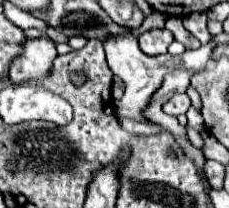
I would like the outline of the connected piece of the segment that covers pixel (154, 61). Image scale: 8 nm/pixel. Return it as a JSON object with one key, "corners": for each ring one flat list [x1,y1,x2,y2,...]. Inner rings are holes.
{"corners":[[123,34,123,36,117,36,113,40,107,40,105,42,105,54,107,54,107,64,109,68,113,70,115,76,119,76,123,82,125,82,125,94,123,98,115,104,115,114,117,116,125,116,125,118,131,118,131,120,137,120,137,122,143,122,143,124,151,124,145,116,143,116,143,110,149,106,151,102,151,96,159,90,159,86,163,84,163,78,165,74,169,74,171,70,177,70,177,68,191,68,191,70,203,70,209,56,211,56,211,48,213,44,205,44,201,46,199,50,187,50,183,52,183,56,171,56,171,54,159,54,159,56,149,56,149,54,143,54,139,44,137,44,137,38,131,36,131,34]]}

